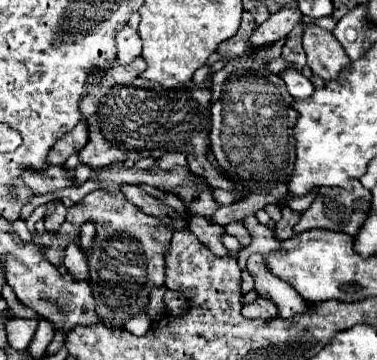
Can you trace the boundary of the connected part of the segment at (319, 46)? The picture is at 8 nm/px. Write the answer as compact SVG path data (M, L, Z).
M308 24L304 30L304 50L308 56L308 66L324 80L336 78L350 60L334 34L318 28L316 24Z

